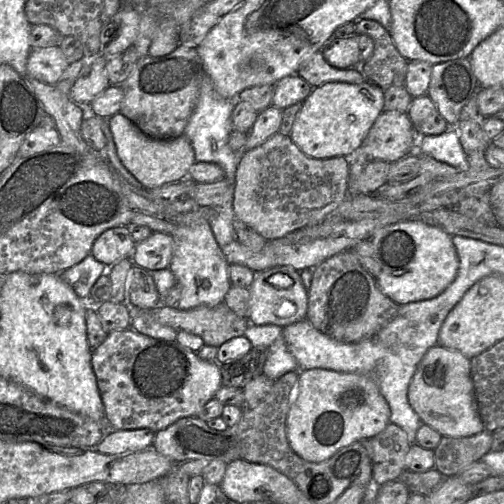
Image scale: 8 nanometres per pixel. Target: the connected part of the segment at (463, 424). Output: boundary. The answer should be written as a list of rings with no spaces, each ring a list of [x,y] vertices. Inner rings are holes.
[[[436,345],[425,353],[409,385],[408,400],[422,423],[442,436],[470,437],[488,431],[478,410],[470,359],[456,350]]]

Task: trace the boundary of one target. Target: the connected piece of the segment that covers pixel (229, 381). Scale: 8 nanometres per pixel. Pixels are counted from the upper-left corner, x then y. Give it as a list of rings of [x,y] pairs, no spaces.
[[[253,348],[245,355],[220,365],[224,387],[243,388],[253,378],[263,374],[268,348]]]

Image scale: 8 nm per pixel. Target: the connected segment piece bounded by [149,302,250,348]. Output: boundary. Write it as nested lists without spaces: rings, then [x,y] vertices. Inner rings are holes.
[[[225,302],[190,310],[161,305],[149,310],[160,324],[169,326],[177,332],[185,331],[197,335],[205,345],[217,348],[233,338],[244,336],[250,325],[247,318],[235,314]]]

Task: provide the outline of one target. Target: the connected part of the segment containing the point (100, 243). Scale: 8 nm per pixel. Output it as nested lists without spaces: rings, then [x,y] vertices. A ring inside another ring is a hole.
[[[115,227],[106,230],[95,240],[90,255],[98,262],[112,266],[122,259],[129,259],[135,246],[129,227]]]

